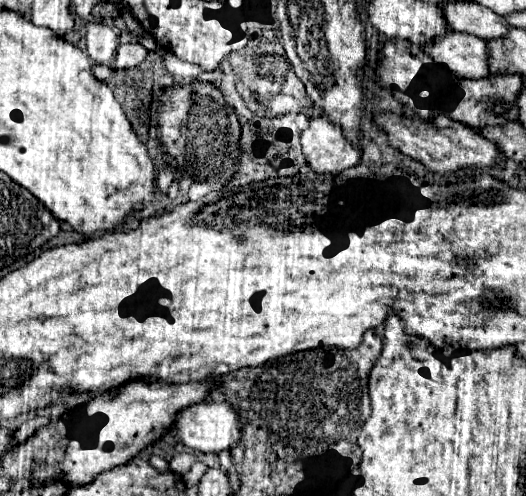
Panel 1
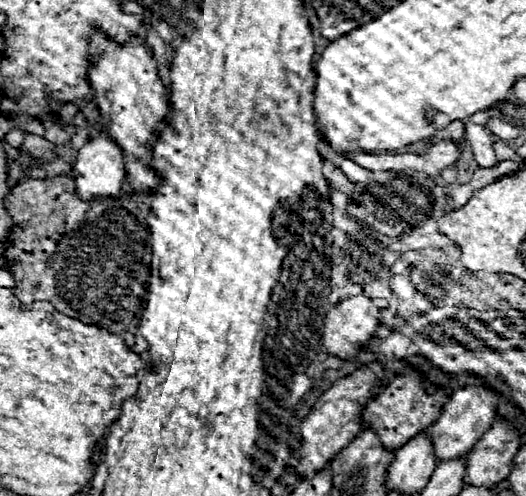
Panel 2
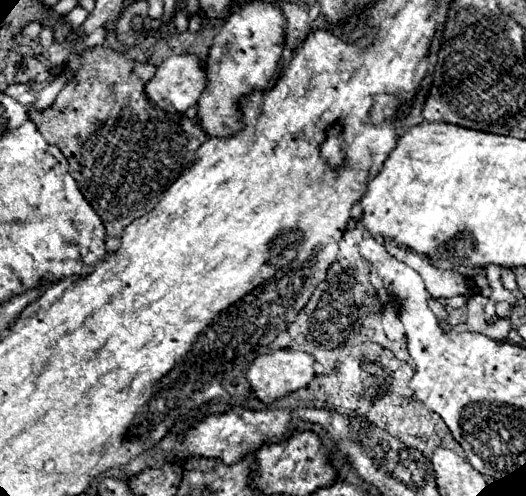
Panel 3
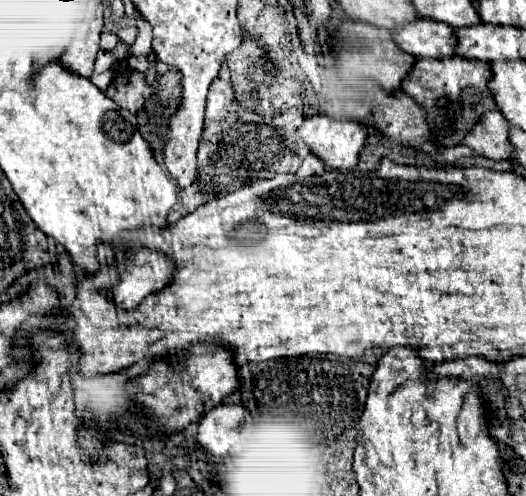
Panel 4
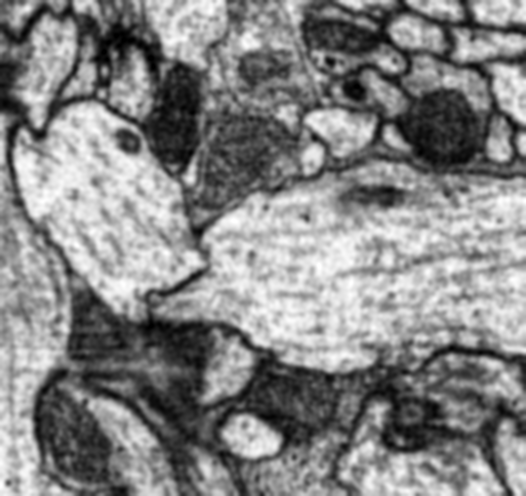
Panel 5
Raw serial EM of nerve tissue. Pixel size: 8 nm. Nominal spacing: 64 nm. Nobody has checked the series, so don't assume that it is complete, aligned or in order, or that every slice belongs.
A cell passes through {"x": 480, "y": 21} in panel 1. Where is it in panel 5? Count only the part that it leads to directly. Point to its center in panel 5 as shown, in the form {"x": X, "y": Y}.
{"x": 434, "y": 4}

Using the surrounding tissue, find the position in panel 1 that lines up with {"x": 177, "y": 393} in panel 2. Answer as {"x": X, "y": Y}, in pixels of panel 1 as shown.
{"x": 437, "y": 295}

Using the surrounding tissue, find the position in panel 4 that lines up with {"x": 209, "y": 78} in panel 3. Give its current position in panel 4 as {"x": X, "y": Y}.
{"x": 193, "y": 412}

